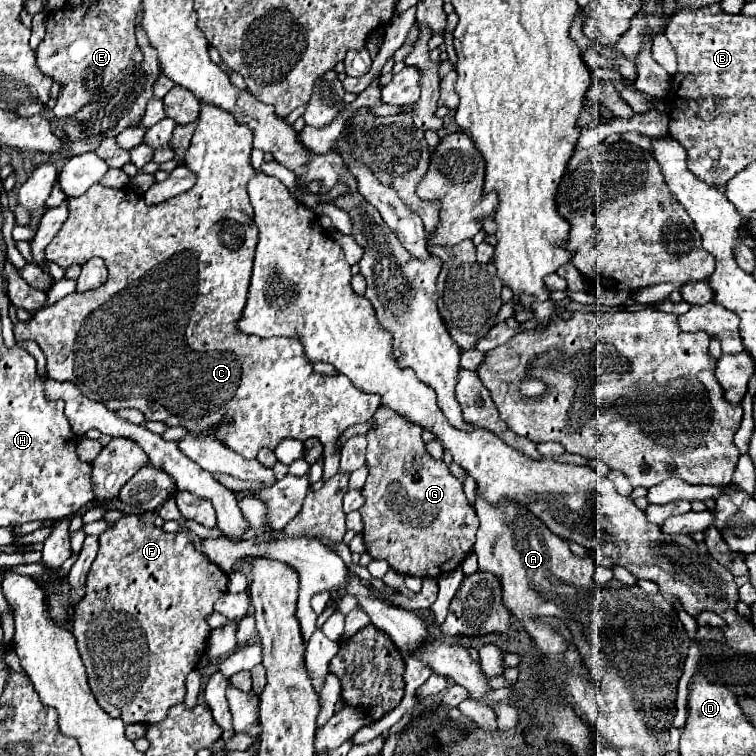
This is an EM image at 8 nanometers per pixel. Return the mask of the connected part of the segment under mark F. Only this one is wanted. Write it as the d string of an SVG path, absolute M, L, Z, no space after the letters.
M122 515L116 523L112 523L98 537L98 555L88 571L86 595L82 597L82 601L74 609L74 625L72 625L72 633L74 633L76 643L78 643L78 651L80 651L80 657L84 661L86 673L88 673L88 685L90 685L98 705L106 713L110 713L112 717L120 717L126 725L130 725L130 723L152 725L152 723L160 723L162 719L166 719L166 711L170 711L170 707L184 701L186 675L198 667L198 663L206 651L208 635L212 631L206 617L210 617L214 613L216 599L220 599L226 591L228 591L228 575L220 567L214 567L214 563L210 563L210 559L206 559L206 555L202 555L202 551L196 549L196 545L192 543L192 539L184 531L166 533L164 529L144 521L140 515Z

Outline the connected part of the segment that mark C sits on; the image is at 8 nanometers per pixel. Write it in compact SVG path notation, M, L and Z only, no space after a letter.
M200 101L200 117L198 117L198 127L192 135L188 155L184 159L184 165L198 173L196 185L182 193L176 195L170 201L158 203L158 205L146 205L144 199L130 187L122 189L110 189L104 185L92 185L90 191L86 191L80 197L66 197L68 205L68 219L58 231L58 235L50 241L46 247L46 259L60 265L60 267L70 267L74 263L86 263L92 257L102 257L106 267L108 267L108 281L96 290L88 290L82 293L74 292L56 301L50 307L40 309L30 321L16 321L14 323L14 339L32 339L40 345L40 349L46 355L46 373L50 379L56 381L72 381L88 399L106 403L110 411L118 411L124 407L134 407L140 409L146 417L146 421L164 421L168 425L180 425L186 427L192 433L200 433L208 429L210 425L220 425L216 431L216 439L220 439L226 447L232 451L240 453L244 459L254 459L258 449L270 447L274 449L280 439L292 437L298 441L306 441L308 437L318 437L320 443L324 445L326 453L326 465L324 465L324 475L334 475L338 471L338 455L336 451L336 437L350 425L354 423L364 423L368 421L376 407L380 405L380 395L368 395L356 389L346 375L336 375L336 377L326 377L326 375L316 375L312 371L312 365L304 359L302 345L296 339L286 339L286 337L252 337L246 333L240 333L234 323L240 319L240 313L246 305L246 293L250 285L250 275L252 275L252 261L254 261L254 249L258 241L258 229L254 225L254 209L248 199L246 183L250 181L252 175L256 175L256 169L250 163L250 153L252 153L252 131L244 123L238 123L228 111L222 111L214 107L212 103L202 103Z

